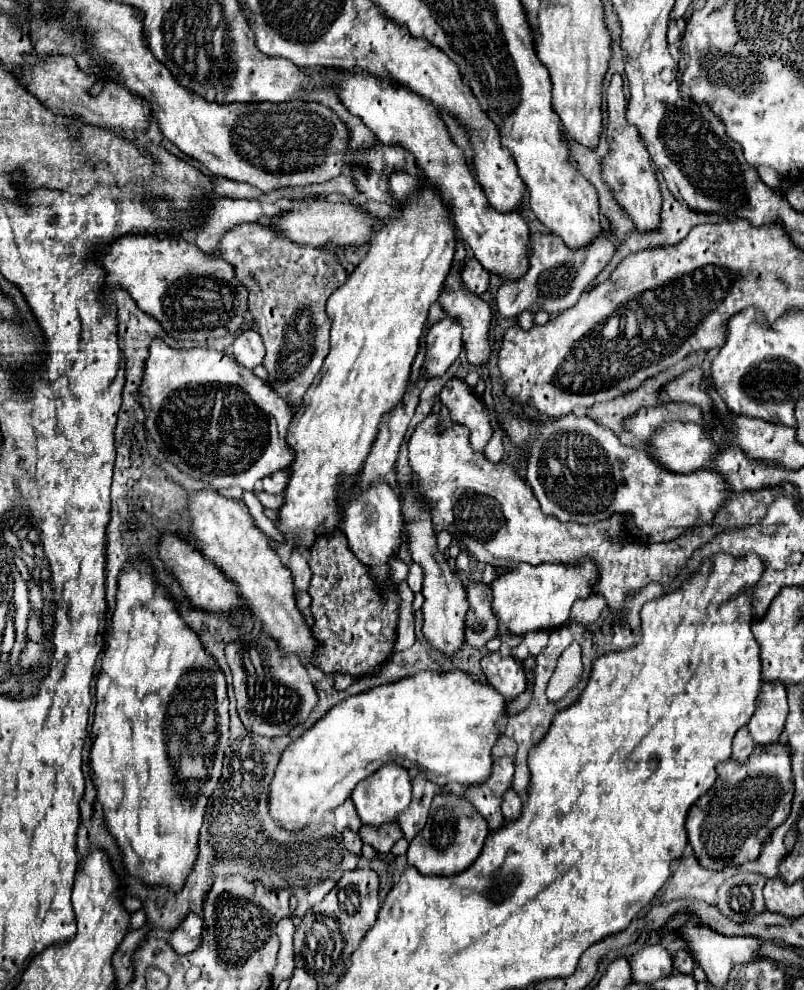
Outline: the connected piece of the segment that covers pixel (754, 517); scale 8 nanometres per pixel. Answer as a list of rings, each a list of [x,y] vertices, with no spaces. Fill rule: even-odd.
[[[442,405],[441,416],[445,418],[445,432],[439,434],[437,432],[437,414],[429,414],[413,432],[411,440],[409,440],[409,462],[413,468],[413,478],[417,478],[419,486],[421,486],[421,498],[425,508],[431,512],[433,516],[433,524],[439,530],[447,530],[451,532],[457,542],[461,542],[479,562],[483,564],[491,564],[495,568],[507,568],[513,570],[519,566],[519,562],[525,564],[541,564],[541,562],[577,562],[583,556],[589,556],[591,560],[597,562],[601,576],[599,582],[595,584],[595,592],[601,592],[609,604],[609,608],[613,612],[619,612],[623,608],[625,596],[627,594],[635,594],[639,592],[643,586],[647,586],[649,582],[659,582],[659,584],[669,584],[681,566],[685,566],[685,562],[691,558],[693,550],[701,548],[705,542],[709,542],[715,534],[727,530],[727,528],[745,528],[745,526],[753,526],[757,524],[765,512],[767,512],[767,504],[761,498],[761,492],[751,490],[751,492],[743,492],[739,496],[729,498],[729,504],[725,504],[725,508],[721,508],[721,512],[717,512],[717,520],[713,520],[711,526],[697,526],[687,530],[685,534],[681,534],[677,540],[669,542],[669,544],[637,544],[637,542],[629,542],[623,540],[621,536],[621,516],[613,516],[609,520],[603,520],[599,524],[577,524],[577,522],[559,522],[553,516],[545,516],[537,504],[537,498],[533,496],[533,490],[529,488],[529,484],[507,464],[507,462],[499,462],[493,464],[489,462],[483,452],[473,452],[471,444],[469,444],[469,430],[461,424],[453,424],[449,420],[449,411]],[[455,492],[463,492],[459,494],[459,518],[455,520],[455,504],[453,504],[453,496]]]

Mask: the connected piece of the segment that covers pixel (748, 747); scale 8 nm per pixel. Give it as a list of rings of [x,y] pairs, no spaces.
[[[743,726],[741,730],[737,730],[737,734],[733,738],[733,756],[731,758],[737,762],[745,762],[749,758],[749,754],[753,752],[753,748],[755,748],[755,742],[749,736],[747,726]]]

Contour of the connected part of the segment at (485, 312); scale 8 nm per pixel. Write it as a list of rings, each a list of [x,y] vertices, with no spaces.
[[[457,242],[457,252],[455,252],[455,264],[445,280],[445,288],[439,296],[439,302],[443,306],[443,310],[457,318],[463,326],[463,344],[465,344],[465,352],[467,352],[467,360],[471,364],[487,364],[489,356],[491,356],[491,346],[489,346],[489,324],[491,324],[491,308],[487,302],[483,302],[479,296],[475,296],[473,292],[469,292],[463,282],[461,282],[461,276],[459,276],[459,270],[463,266],[463,260],[465,260],[465,248],[461,242]]]

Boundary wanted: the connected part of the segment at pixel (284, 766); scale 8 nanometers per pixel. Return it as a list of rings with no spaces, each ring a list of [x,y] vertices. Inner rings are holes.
[[[463,670],[419,672],[405,680],[383,684],[363,694],[345,698],[285,748],[271,782],[269,812],[279,824],[319,824],[327,812],[335,810],[351,796],[357,782],[375,774],[389,762],[419,770],[427,780],[439,786],[449,782],[481,784],[491,772],[491,748],[499,738],[495,720],[501,716],[505,716],[505,698],[501,698],[493,686],[481,684]]]

